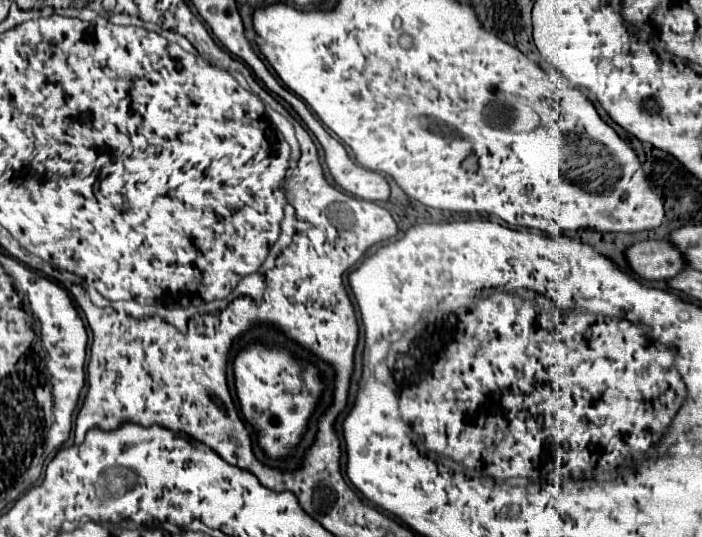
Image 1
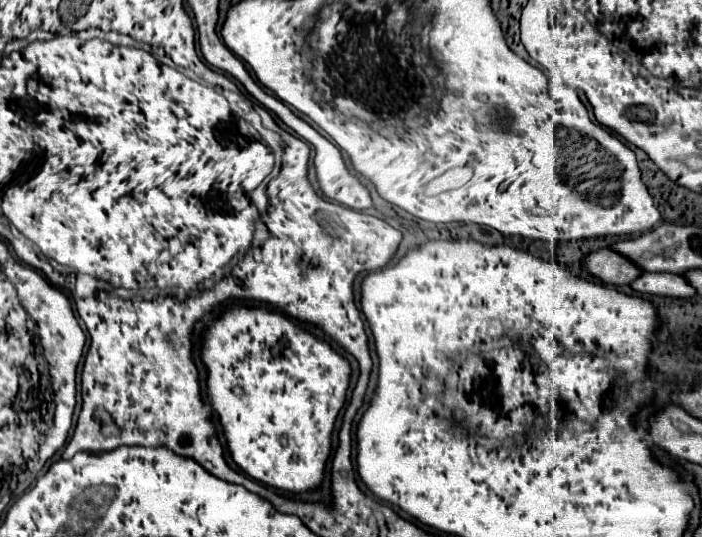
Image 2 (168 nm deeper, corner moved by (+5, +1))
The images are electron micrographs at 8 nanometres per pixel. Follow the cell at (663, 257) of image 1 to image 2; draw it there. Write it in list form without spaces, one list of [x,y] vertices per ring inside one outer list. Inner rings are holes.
[[[597,249],[589,253],[585,257],[585,267],[591,275],[611,285],[629,285],[643,273],[641,267],[613,249]]]

